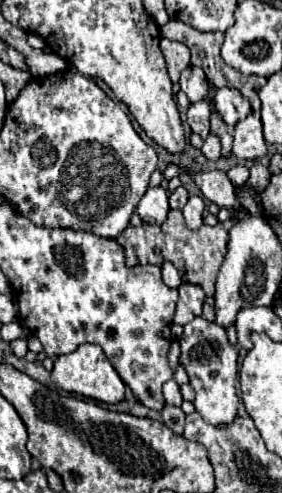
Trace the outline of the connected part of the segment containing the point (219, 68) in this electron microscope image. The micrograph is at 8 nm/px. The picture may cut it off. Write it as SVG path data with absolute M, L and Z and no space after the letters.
M168 20L168 24L164 24L162 28L162 36L164 38L170 38L170 40L178 40L182 44L186 44L192 52L192 64L194 66L200 66L206 74L206 78L210 82L216 84L216 88L222 88L222 86L228 86L228 88L238 88L252 104L254 112L260 110L260 100L258 100L258 90L260 90L260 82L256 76L242 76L238 70L230 68L222 58L220 58L220 46L222 46L222 40L224 40L224 34L222 32L198 32L194 30L192 26L180 22L180 20Z

